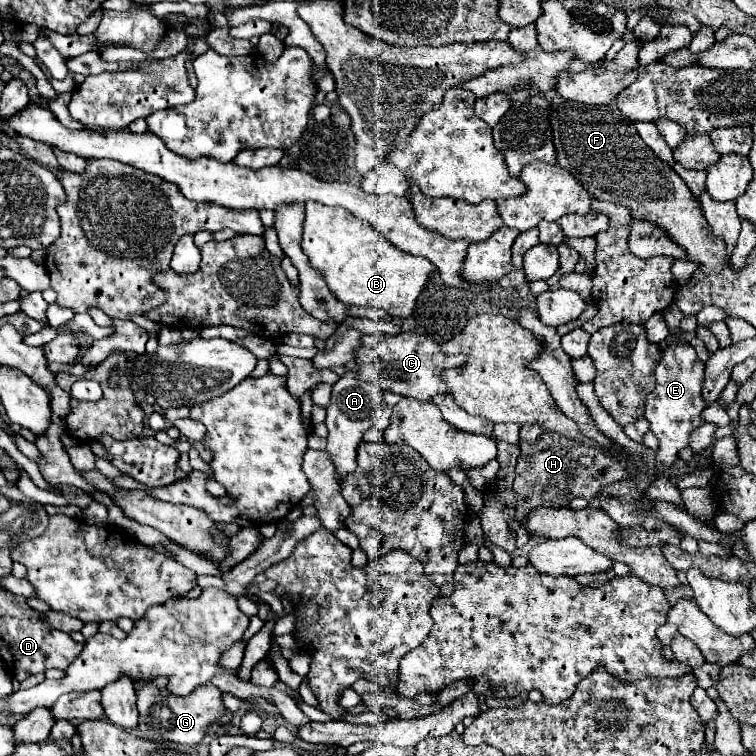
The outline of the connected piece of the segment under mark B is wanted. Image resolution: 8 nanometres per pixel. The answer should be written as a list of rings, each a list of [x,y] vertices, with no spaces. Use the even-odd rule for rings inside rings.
[[[307,203],[305,207],[301,249],[309,257],[309,263],[323,271],[329,289],[339,301],[359,307],[377,307],[399,321],[413,313],[415,303],[435,269],[425,257],[409,255],[391,245],[369,223],[359,221],[349,211],[321,203]]]

